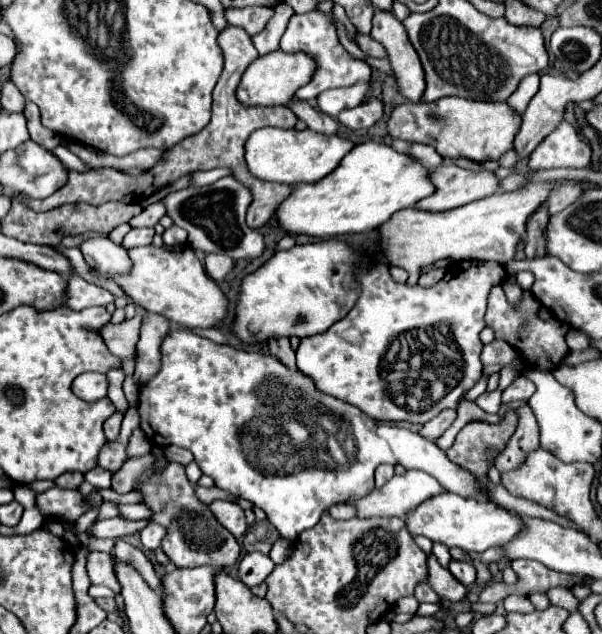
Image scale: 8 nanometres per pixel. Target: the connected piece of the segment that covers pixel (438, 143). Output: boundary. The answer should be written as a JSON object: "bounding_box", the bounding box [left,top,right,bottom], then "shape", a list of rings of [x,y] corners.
{"bounding_box":[387,97,521,163],"shape":[[[443,97],[435,103],[403,103],[397,105],[387,121],[387,133],[393,139],[405,139],[409,143],[423,143],[431,145],[443,159],[471,159],[477,163],[483,161],[497,161],[505,151],[513,149],[513,137],[519,131],[521,117],[515,115],[505,101],[491,103],[491,101],[469,101],[461,97]]]}

